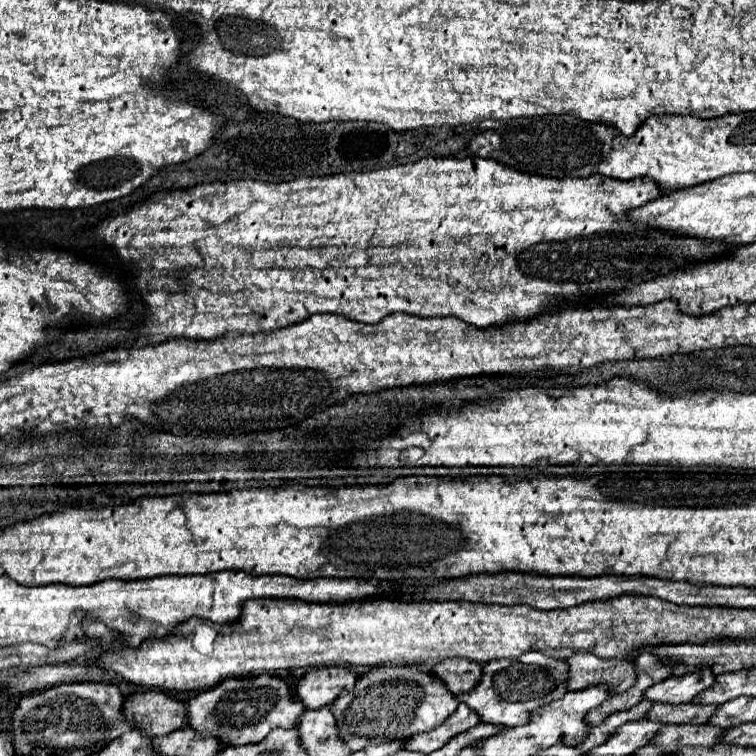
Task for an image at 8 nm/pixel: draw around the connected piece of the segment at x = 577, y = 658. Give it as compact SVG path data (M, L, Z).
M573 654L569 660L569 690L583 690L595 684L607 684L613 692L627 692L637 680L633 662L621 658L599 658L595 654Z

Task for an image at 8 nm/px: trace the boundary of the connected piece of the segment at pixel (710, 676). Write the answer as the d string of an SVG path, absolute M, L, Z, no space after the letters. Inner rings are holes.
M709 666L685 674L685 676L671 676L655 686L651 686L645 694L647 700L653 702L691 702L695 696L699 696L703 690L711 688L715 684L715 674Z

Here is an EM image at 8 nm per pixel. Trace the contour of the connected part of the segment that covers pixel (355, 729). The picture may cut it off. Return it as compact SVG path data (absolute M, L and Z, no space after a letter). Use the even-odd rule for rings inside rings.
M377 666L363 674L351 692L343 692L331 704L331 712L337 718L339 736L351 750L357 750L369 742L407 740L413 734L429 732L443 724L457 706L457 696L435 674L423 672L417 666Z

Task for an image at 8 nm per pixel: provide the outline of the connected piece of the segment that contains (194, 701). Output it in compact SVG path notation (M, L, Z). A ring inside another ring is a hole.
M269 674L229 678L217 684L215 688L197 694L189 700L189 726L217 736L225 746L227 744L253 744L261 742L273 728L293 728L297 726L299 716L307 710L301 700L291 694L291 686Z

